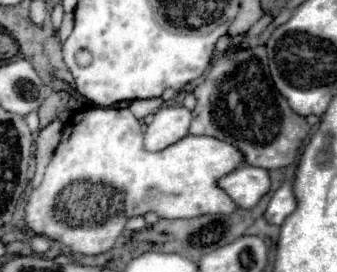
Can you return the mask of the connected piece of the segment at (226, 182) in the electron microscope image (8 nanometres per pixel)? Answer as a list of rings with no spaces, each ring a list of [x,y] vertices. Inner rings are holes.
[[[238,166],[220,178],[220,188],[234,200],[238,208],[252,208],[270,190],[270,176],[264,168]]]

